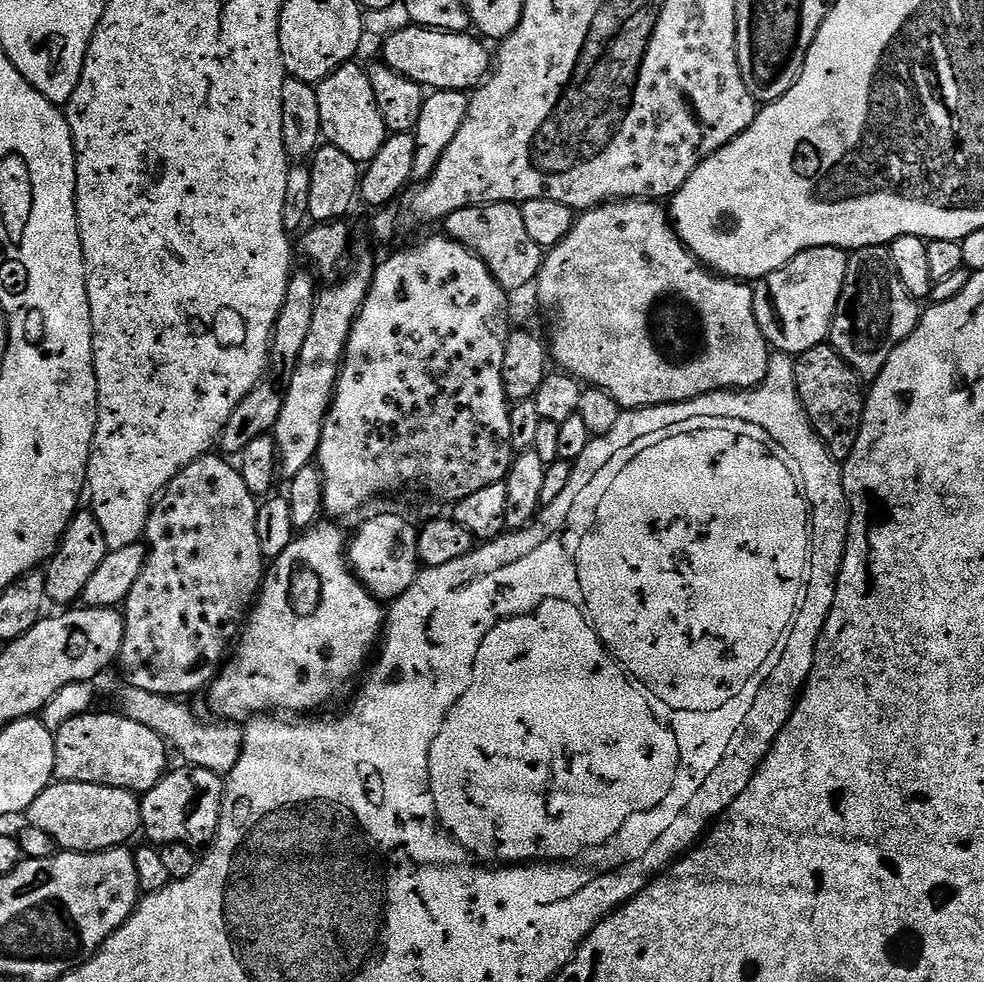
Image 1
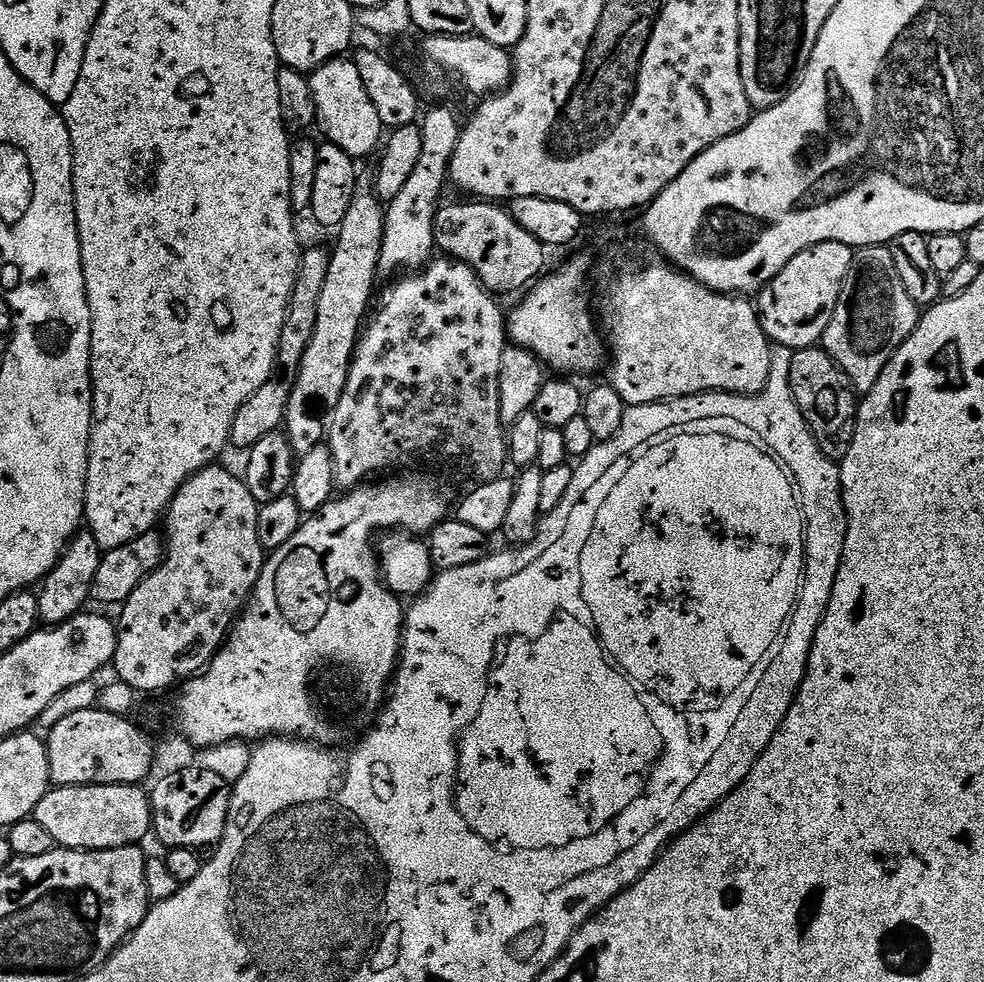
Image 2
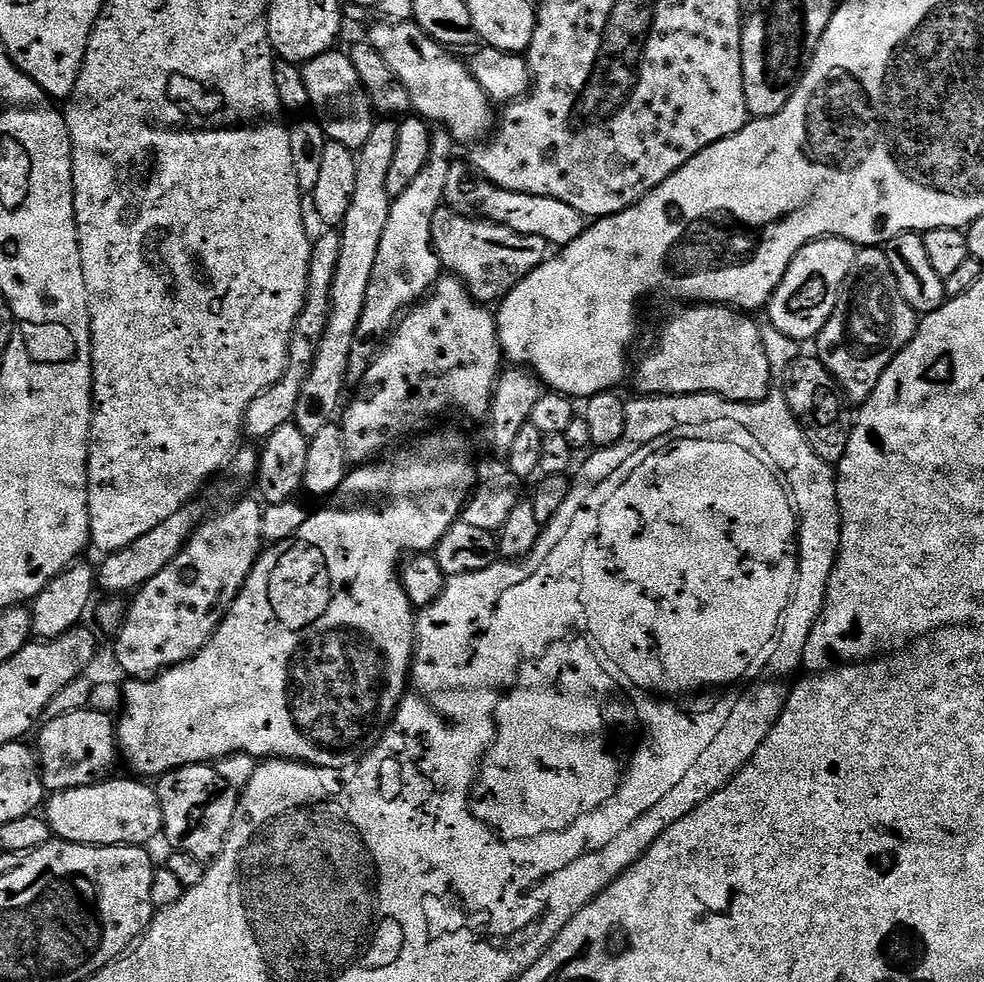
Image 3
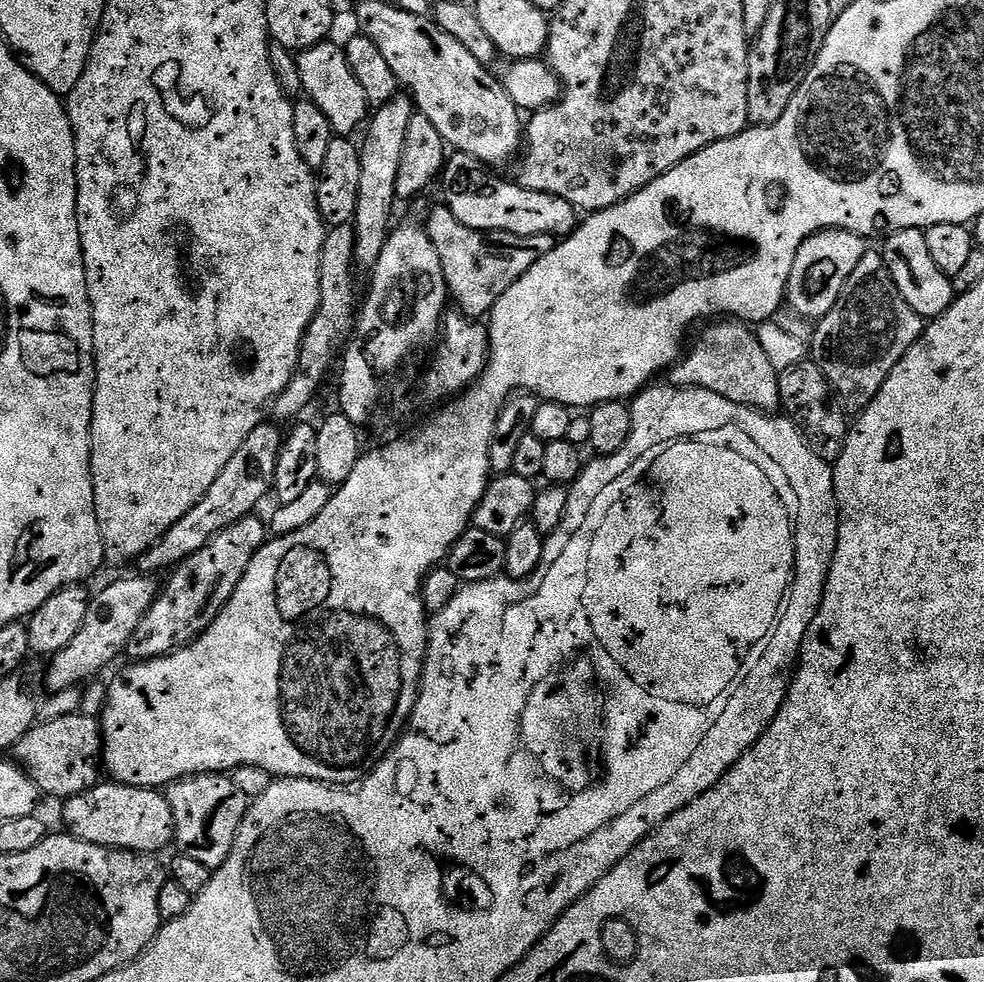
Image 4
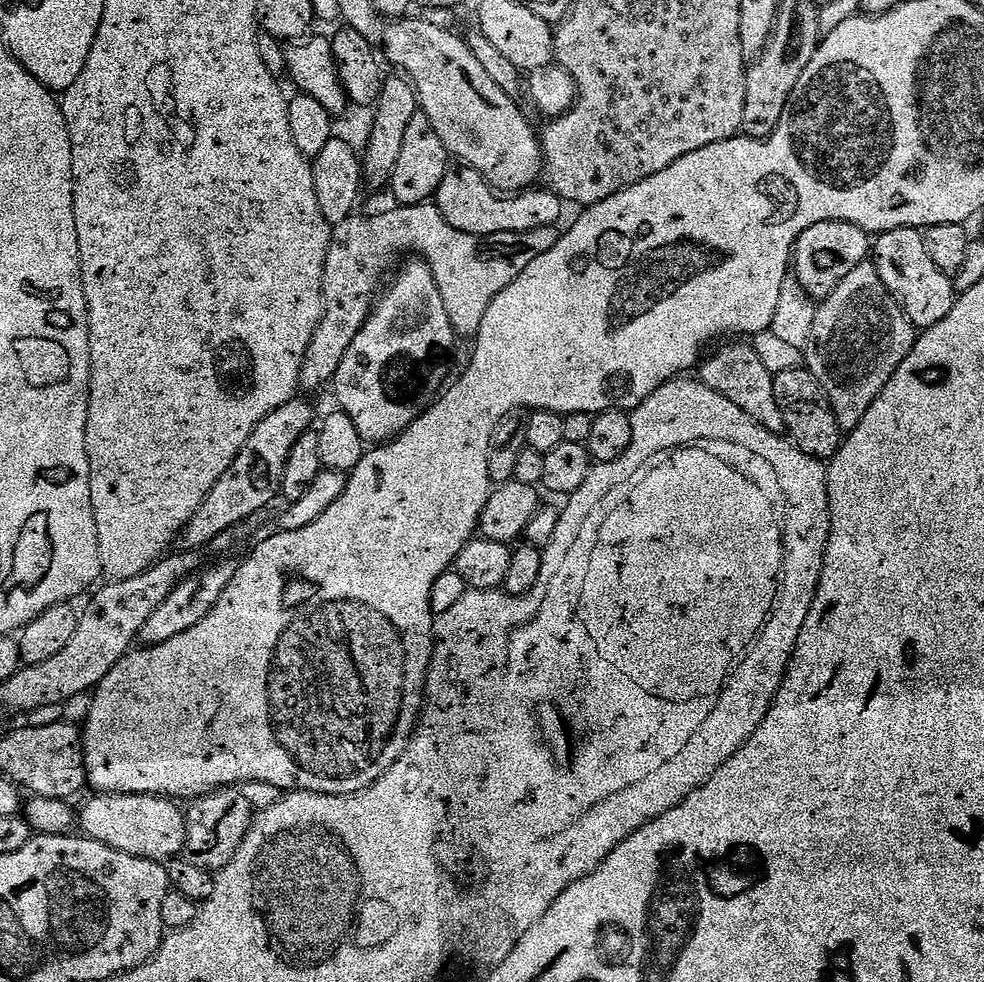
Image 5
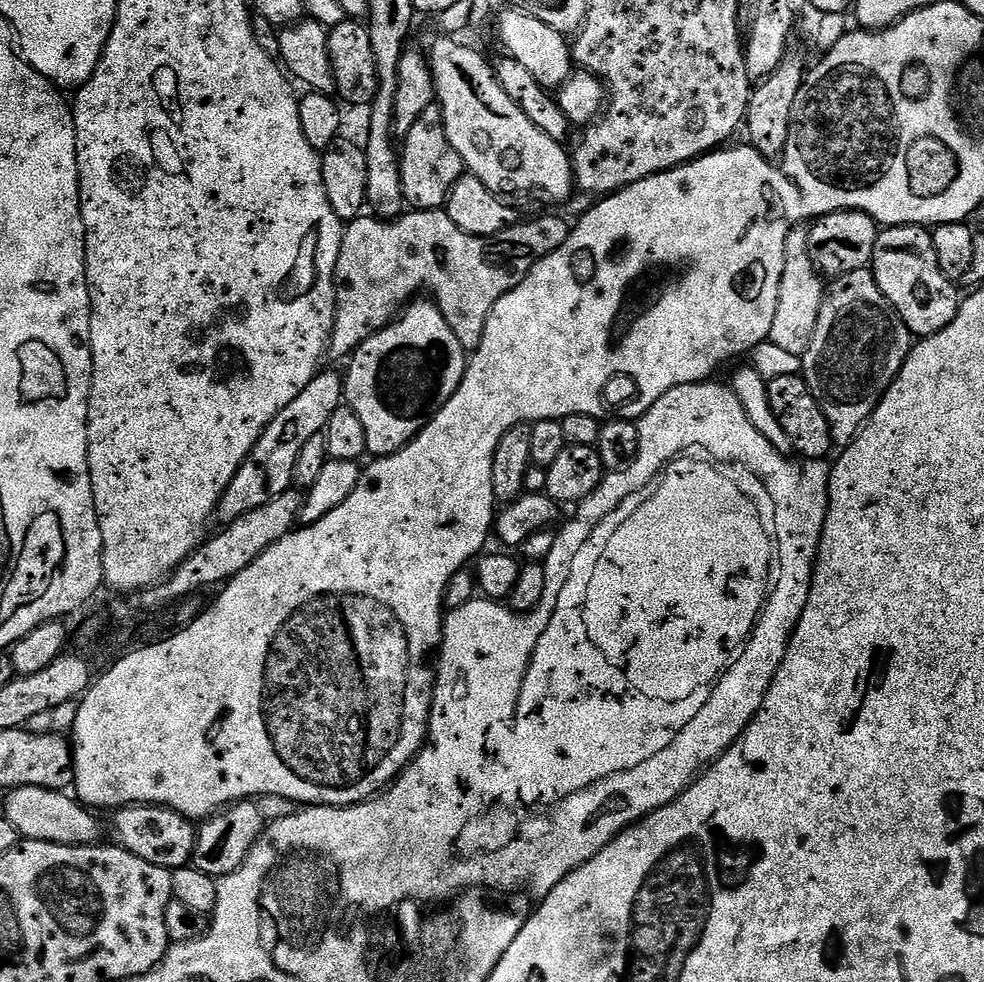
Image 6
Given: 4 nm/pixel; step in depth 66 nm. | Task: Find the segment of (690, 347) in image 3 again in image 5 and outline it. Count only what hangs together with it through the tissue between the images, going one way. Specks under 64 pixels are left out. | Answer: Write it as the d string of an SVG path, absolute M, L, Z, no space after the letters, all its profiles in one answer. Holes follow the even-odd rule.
M724 342L717 348L720 349L713 356L705 355L699 365L700 383L722 394L722 398L734 402L734 406L738 406L738 410L742 410L751 420L758 422L758 426L777 434L783 433L782 410L778 410L778 402L774 399L773 369L767 368L751 343Z

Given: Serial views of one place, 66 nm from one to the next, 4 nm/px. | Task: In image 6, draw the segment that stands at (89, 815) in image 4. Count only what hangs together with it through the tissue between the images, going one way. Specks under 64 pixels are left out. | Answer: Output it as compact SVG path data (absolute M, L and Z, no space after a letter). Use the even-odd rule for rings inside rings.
M132 805L119 809L113 816L114 830L119 839L117 841L128 852L171 872L191 863L197 829L191 821L176 811L156 805Z

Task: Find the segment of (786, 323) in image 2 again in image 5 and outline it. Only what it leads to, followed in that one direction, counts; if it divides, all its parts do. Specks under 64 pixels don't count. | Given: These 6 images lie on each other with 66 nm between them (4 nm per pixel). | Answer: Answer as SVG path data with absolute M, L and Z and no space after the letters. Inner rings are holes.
M841 220L818 222L810 226L796 239L794 249L794 277L801 284L805 295L813 301L825 300L831 294L838 282L854 270L863 260L870 256L870 236L858 226Z

